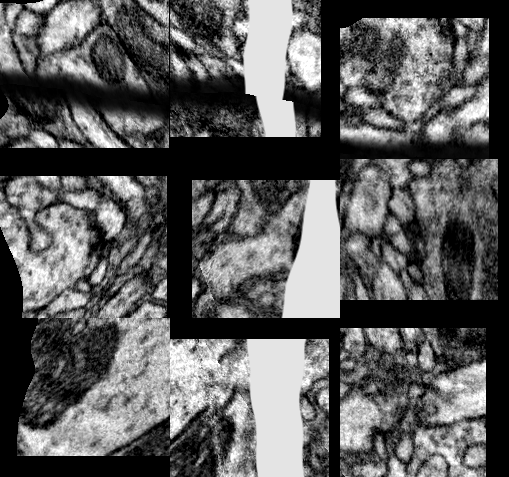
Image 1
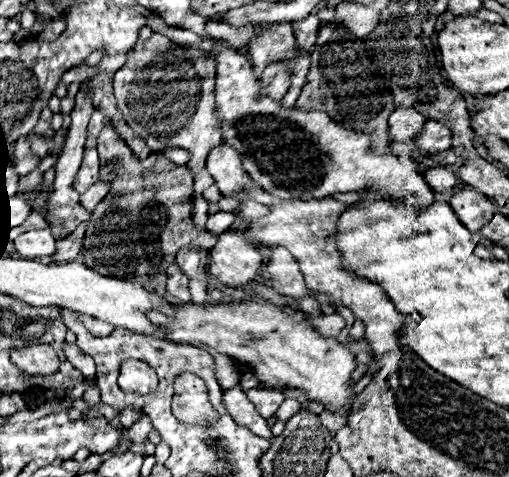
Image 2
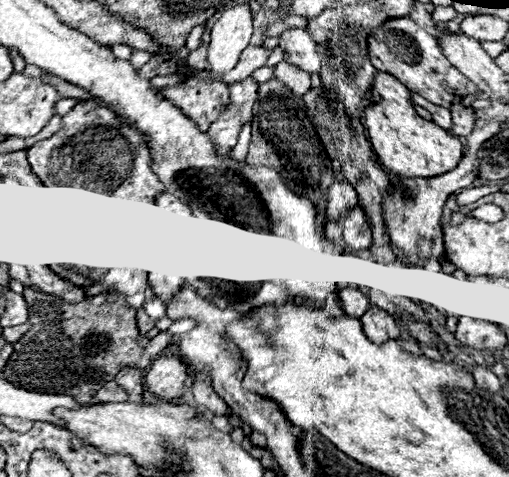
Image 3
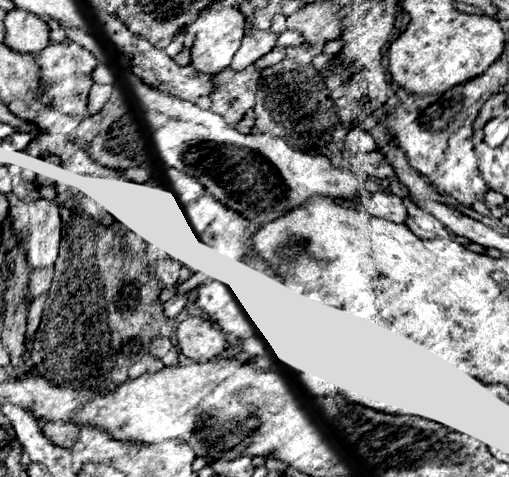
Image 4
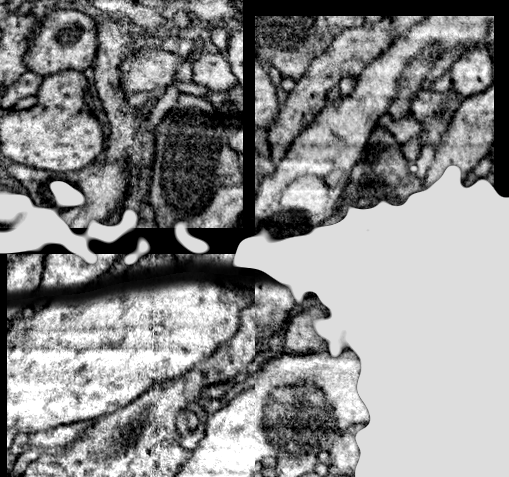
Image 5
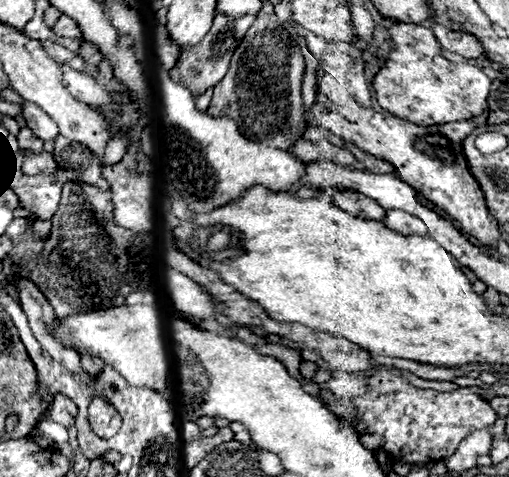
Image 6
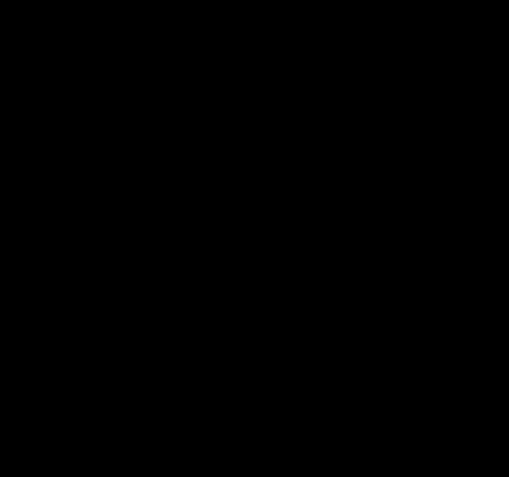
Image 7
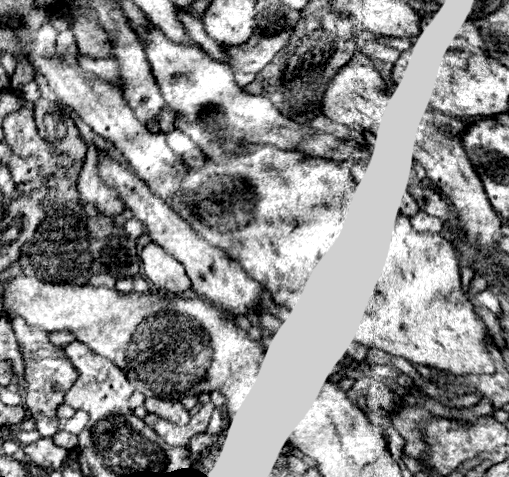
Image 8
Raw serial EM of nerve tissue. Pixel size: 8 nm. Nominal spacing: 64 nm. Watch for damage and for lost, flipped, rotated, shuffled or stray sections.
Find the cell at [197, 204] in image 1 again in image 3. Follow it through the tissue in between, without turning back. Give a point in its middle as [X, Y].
[355, 232]

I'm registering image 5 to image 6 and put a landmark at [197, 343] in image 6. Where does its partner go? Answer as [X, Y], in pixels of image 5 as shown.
[261, 387]

